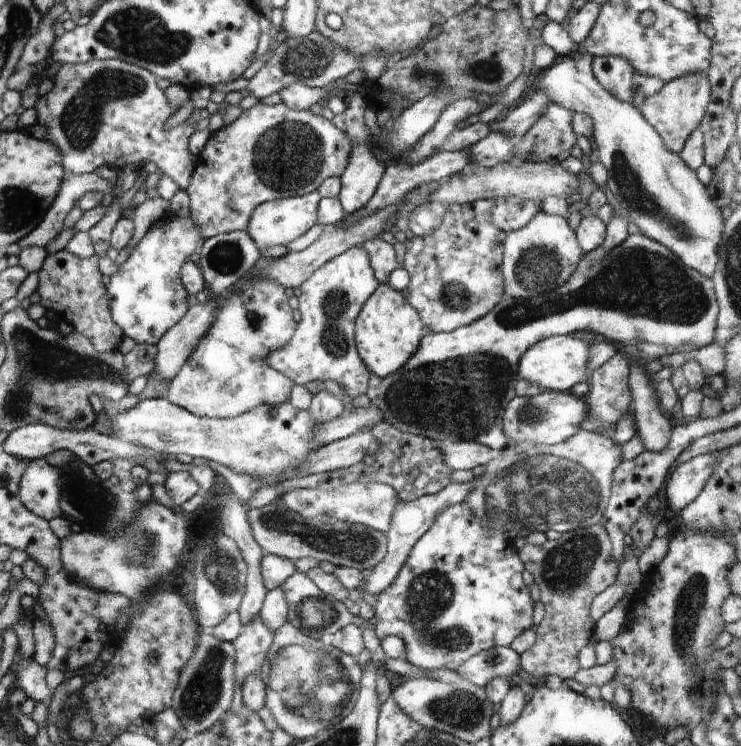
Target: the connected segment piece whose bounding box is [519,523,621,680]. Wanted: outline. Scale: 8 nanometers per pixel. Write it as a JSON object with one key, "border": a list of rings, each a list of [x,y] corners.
{"border":[[[600,523],[589,527],[565,531],[555,540],[547,540],[543,546],[527,543],[519,554],[528,572],[541,589],[540,601],[545,606],[544,618],[537,626],[535,643],[522,653],[522,670],[530,676],[560,676],[573,678],[580,670],[578,652],[594,636],[594,622],[590,607],[594,597],[617,582],[619,565],[613,557],[613,546],[608,531]]]}

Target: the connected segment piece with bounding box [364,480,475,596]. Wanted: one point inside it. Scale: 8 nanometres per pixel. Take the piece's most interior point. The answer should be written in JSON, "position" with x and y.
{"position":[410,520]}

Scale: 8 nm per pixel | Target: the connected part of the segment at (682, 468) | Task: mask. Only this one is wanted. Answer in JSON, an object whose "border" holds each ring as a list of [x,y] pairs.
{"border":[[[704,454],[675,466],[666,486],[666,498],[674,515],[701,492],[715,467],[715,454]]]}

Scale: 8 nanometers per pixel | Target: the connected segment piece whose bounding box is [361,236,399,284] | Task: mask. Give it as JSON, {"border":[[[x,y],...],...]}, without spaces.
{"border":[[[380,236],[368,239],[361,244],[368,253],[371,267],[379,283],[387,283],[390,273],[399,267],[394,247]]]}

